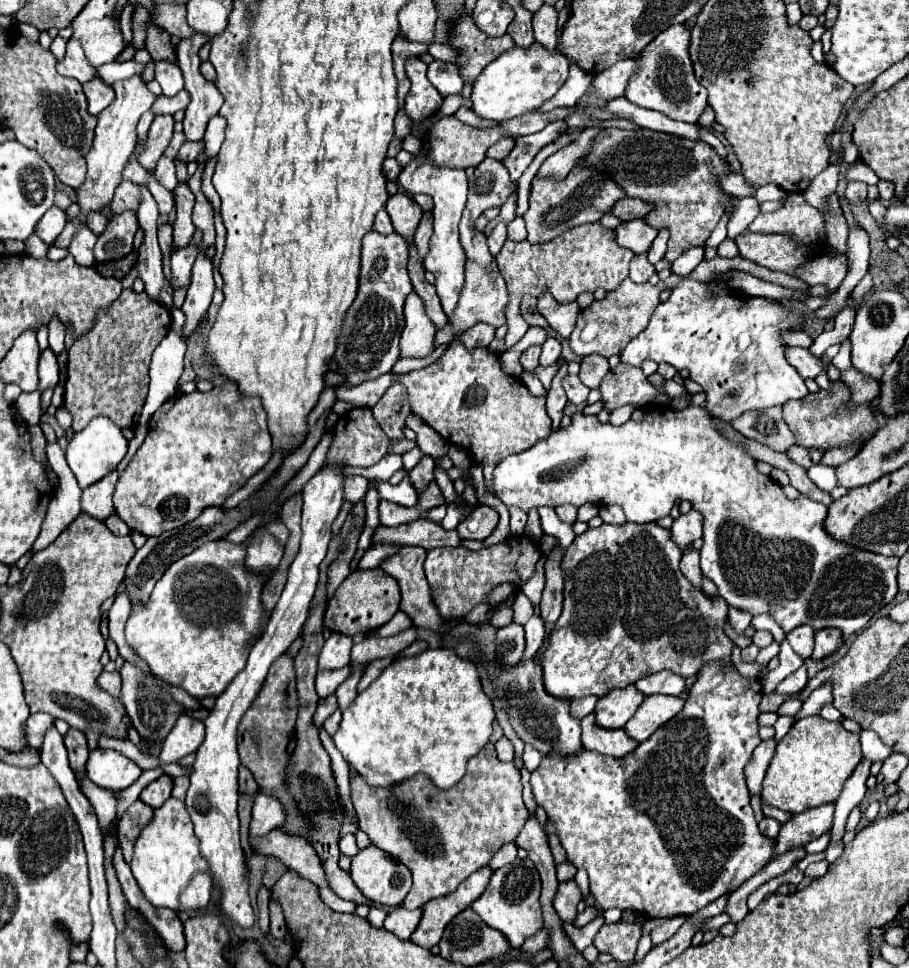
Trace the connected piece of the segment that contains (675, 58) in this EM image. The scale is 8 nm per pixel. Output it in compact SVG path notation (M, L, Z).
M686 23L672 25L666 31L662 31L658 39L648 43L642 49L642 53L634 57L638 69L630 75L626 87L626 99L638 107L660 111L670 119L696 123L708 101L706 101L706 89L694 77L694 67L688 49L690 49L690 27Z

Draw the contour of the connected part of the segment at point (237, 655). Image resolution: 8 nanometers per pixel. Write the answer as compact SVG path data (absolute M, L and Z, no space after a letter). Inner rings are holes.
M222 539L222 541L206 543L206 545L198 547L196 551L192 551L190 555L178 559L176 563L172 563L166 569L166 573L162 575L162 579L156 583L154 591L150 593L148 601L144 605L134 605L132 607L132 613L130 613L128 621L126 621L126 643L150 665L152 673L156 673L158 677L162 677L164 681L168 681L168 683L172 683L176 687L182 687L186 693L190 693L196 699L218 697L218 695L224 693L224 689L230 685L230 681L246 667L246 659L248 659L250 649L252 649L252 641L256 641L262 635L262 631L264 631L264 627L266 627L266 623L270 619L270 613L266 613L266 609L262 605L262 589L264 589L264 585L266 585L268 579L264 577L264 573L254 573L254 571L250 571L250 569L244 567L246 549L248 549L248 539L244 543L230 543L230 541Z

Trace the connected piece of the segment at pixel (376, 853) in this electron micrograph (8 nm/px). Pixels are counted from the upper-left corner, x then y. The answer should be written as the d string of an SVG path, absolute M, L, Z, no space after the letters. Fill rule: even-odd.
M374 845L352 857L350 875L364 897L392 907L398 907L412 887L410 869Z

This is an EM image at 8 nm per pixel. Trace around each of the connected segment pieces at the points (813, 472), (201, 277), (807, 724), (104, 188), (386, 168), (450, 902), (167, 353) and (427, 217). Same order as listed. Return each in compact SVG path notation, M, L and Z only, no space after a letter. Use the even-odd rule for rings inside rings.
M814 465L808 469L808 477L824 491L832 491L836 487L836 475L834 475L834 467L828 465Z
M198 249L198 257L192 267L192 283L188 287L186 301L182 311L186 313L186 327L184 337L196 331L200 319L206 315L214 293L214 279L212 279L212 261L206 257L204 249Z
M820 715L798 719L778 741L776 753L762 783L762 803L794 815L824 803L834 803L844 781L852 775L860 759L860 737L846 731L842 723L826 721Z
M134 75L126 81L118 81L112 85L116 91L116 99L110 107L106 107L100 115L98 115L98 125L96 125L96 137L90 149L90 155L86 157L88 163L88 173L86 173L86 183L78 189L78 205L82 207L82 213L78 215L78 219L74 223L68 223L64 227L64 231L58 235L58 239L54 241L56 247L68 247L70 239L74 235L76 223L84 223L86 221L86 213L88 211L100 211L104 205L108 205L112 201L114 189L120 183L120 173L128 161L128 157L134 151L136 145L136 125L142 113L146 113L156 95L152 95L146 89L146 83L140 79L140 75Z
M386 159L384 161L384 165L382 165L382 173L384 173L384 177L388 179L388 181L396 181L396 177L398 177L398 171L400 171L402 167L398 165L398 161L396 159Z
M486 865L478 871L474 871L464 883L460 883L454 893L428 901L424 907L422 921L412 935L412 941L420 947L426 947L426 949L434 947L440 941L444 927L460 911L464 911L474 899L478 899L478 895L482 895L482 891L486 889L492 875L494 875L494 871Z
M170 331L170 333L162 339L160 347L154 351L154 355L152 355L152 365L150 365L150 393L148 393L148 401L146 401L146 405L143 407L142 414L135 428L134 437L129 441L128 451L116 468L119 475L127 467L133 455L146 438L152 413L154 413L162 403L166 403L168 399L172 399L172 397L176 395L176 391L178 391L178 377L182 375L184 353L186 353L186 341L184 341L184 337L176 335L174 331Z
M424 213L424 215L422 215L422 221L420 221L420 225L418 225L416 237L414 237L414 243L418 245L420 261L424 261L426 253L428 253L428 241L430 241L430 235L432 235L432 215L430 215L430 213Z

